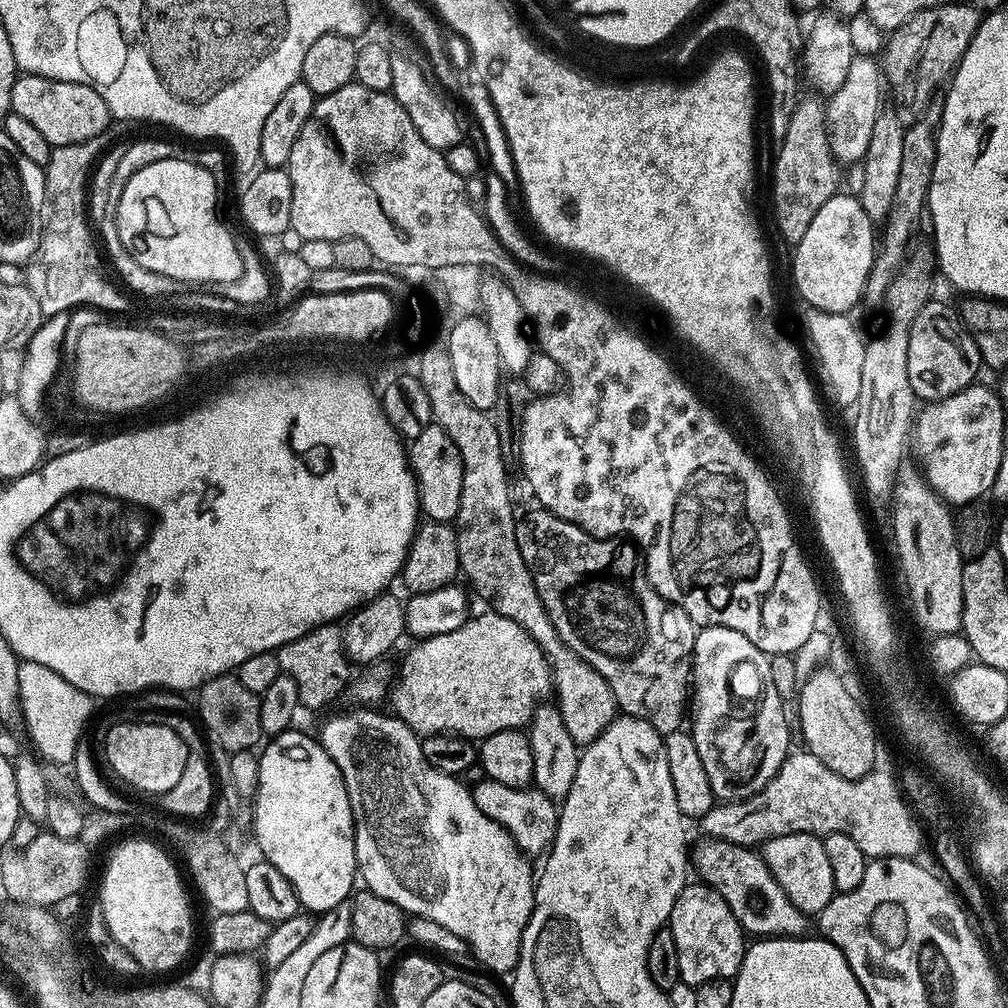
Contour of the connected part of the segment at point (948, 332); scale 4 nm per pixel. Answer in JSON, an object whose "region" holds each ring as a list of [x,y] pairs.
{"region":[[[937,298],[930,299],[914,318],[909,332],[907,373],[915,399],[935,402],[950,398],[977,383],[979,372],[982,372],[980,351],[972,333],[961,322],[959,311]]]}

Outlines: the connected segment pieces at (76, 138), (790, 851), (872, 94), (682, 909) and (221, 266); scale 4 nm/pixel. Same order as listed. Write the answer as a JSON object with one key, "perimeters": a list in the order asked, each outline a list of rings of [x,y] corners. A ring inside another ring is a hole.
{"perimeters":[[[[27,74],[17,75],[14,82],[12,111],[32,123],[53,148],[86,142],[86,138],[98,138],[98,134],[109,131],[108,123],[114,120],[112,111],[106,102],[102,102],[102,94],[98,94],[98,90],[78,82],[62,82]]],[[[811,832],[782,834],[770,838],[762,845],[762,855],[770,874],[782,886],[784,893],[805,914],[818,914],[836,895],[834,870],[830,870],[830,858],[826,858],[824,841]]],[[[853,55],[848,69],[844,72],[844,81],[839,81],[838,87],[827,97],[826,100],[826,123],[828,126],[828,141],[837,161],[844,166],[852,166],[863,161],[870,143],[870,134],[873,133],[875,119],[882,109],[880,102],[880,84],[882,88],[882,68],[871,56]]],[[[703,882],[685,884],[666,926],[674,934],[674,946],[678,946],[680,982],[693,986],[708,984],[711,980],[728,982],[742,966],[746,933],[730,906],[726,906],[726,898],[710,885]]],[[[192,158],[176,159],[150,162],[126,182],[116,211],[122,246],[148,270],[156,268],[187,277],[193,284],[234,282],[243,270],[228,233],[213,216],[212,180],[195,166]]]]}

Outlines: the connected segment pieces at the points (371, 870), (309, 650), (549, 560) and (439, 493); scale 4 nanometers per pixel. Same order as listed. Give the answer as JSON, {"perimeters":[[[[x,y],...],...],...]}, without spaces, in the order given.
{"perimeters":[[[[352,706],[349,712],[340,712],[337,716],[330,717],[318,733],[320,745],[326,750],[326,754],[330,754],[330,758],[334,758],[344,779],[346,794],[350,798],[352,818],[356,821],[356,866],[362,884],[364,880],[363,887],[369,892],[378,894],[378,898],[386,898],[394,902],[394,906],[398,906],[409,917],[430,918],[430,922],[439,922],[441,926],[446,926],[446,930],[458,934],[458,938],[462,938],[462,942],[468,944],[469,953],[474,960],[476,956],[477,962],[485,964],[490,971],[511,973],[520,957],[522,930],[526,930],[526,922],[530,920],[536,897],[534,868],[532,872],[533,861],[521,852],[508,832],[502,826],[498,826],[498,822],[494,822],[494,818],[486,818],[486,814],[482,814],[482,810],[474,806],[469,785],[463,779],[446,774],[442,770],[434,770],[434,766],[426,762],[426,754],[422,754],[421,737],[417,736],[414,730],[410,730],[406,722],[402,722],[387,711],[386,713],[375,711],[378,710],[372,706]]],[[[335,623],[323,624],[294,642],[283,644],[276,652],[281,673],[294,678],[298,686],[298,698],[305,709],[324,708],[327,704],[334,703],[340,695],[345,695],[353,679],[354,668],[344,652],[341,629],[336,627]]],[[[535,511],[519,517],[516,526],[516,541],[520,547],[522,558],[534,578],[534,586],[542,598],[542,606],[546,608],[546,614],[550,616],[550,622],[554,626],[554,630],[560,635],[564,645],[570,650],[574,650],[574,654],[578,654],[580,660],[586,661],[598,674],[602,674],[602,678],[606,680],[614,694],[617,709],[623,715],[642,718],[646,722],[650,722],[650,726],[654,726],[654,730],[658,730],[662,734],[681,731],[683,724],[680,723],[683,720],[685,723],[686,709],[690,704],[692,650],[695,648],[698,625],[678,606],[663,600],[658,594],[658,590],[654,590],[654,586],[650,586],[648,576],[644,572],[644,561],[635,543],[629,542],[624,538],[591,536],[586,530],[574,526],[574,522],[566,522],[566,518],[558,518],[553,512]]],[[[435,422],[426,426],[418,438],[410,441],[406,452],[412,473],[416,475],[416,489],[420,495],[420,511],[428,520],[455,521],[462,502],[462,454],[450,442],[450,434]]]]}

